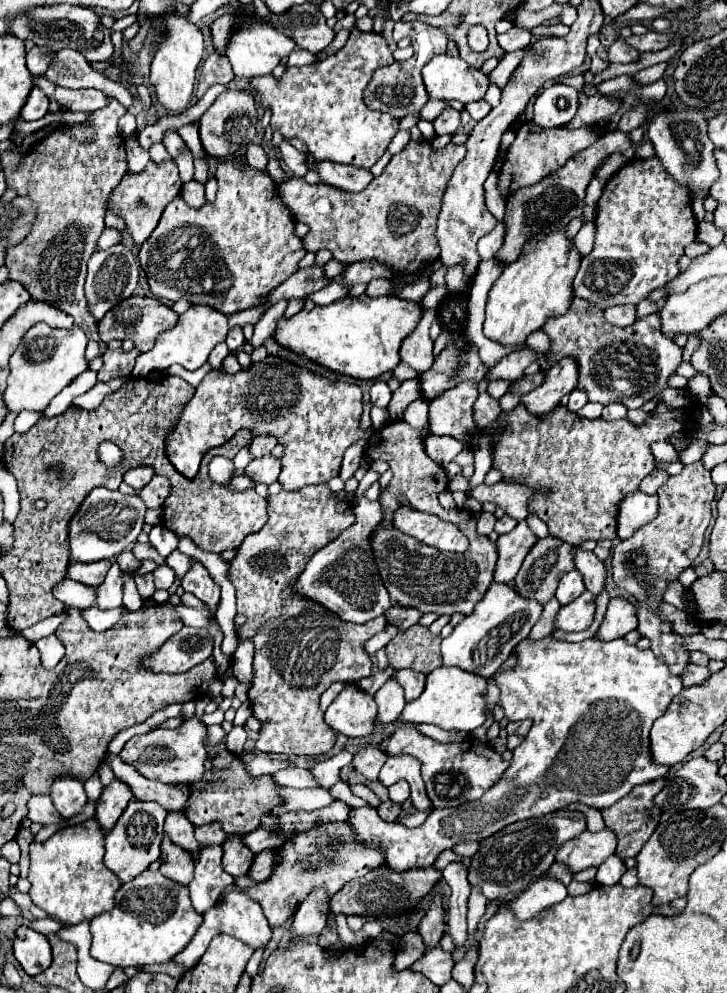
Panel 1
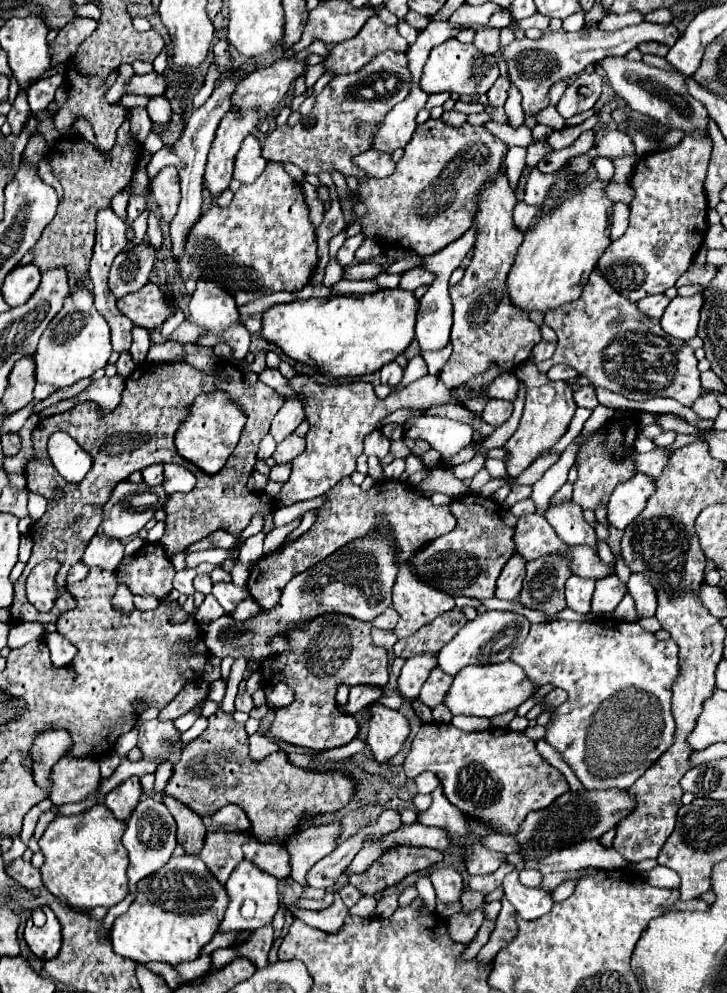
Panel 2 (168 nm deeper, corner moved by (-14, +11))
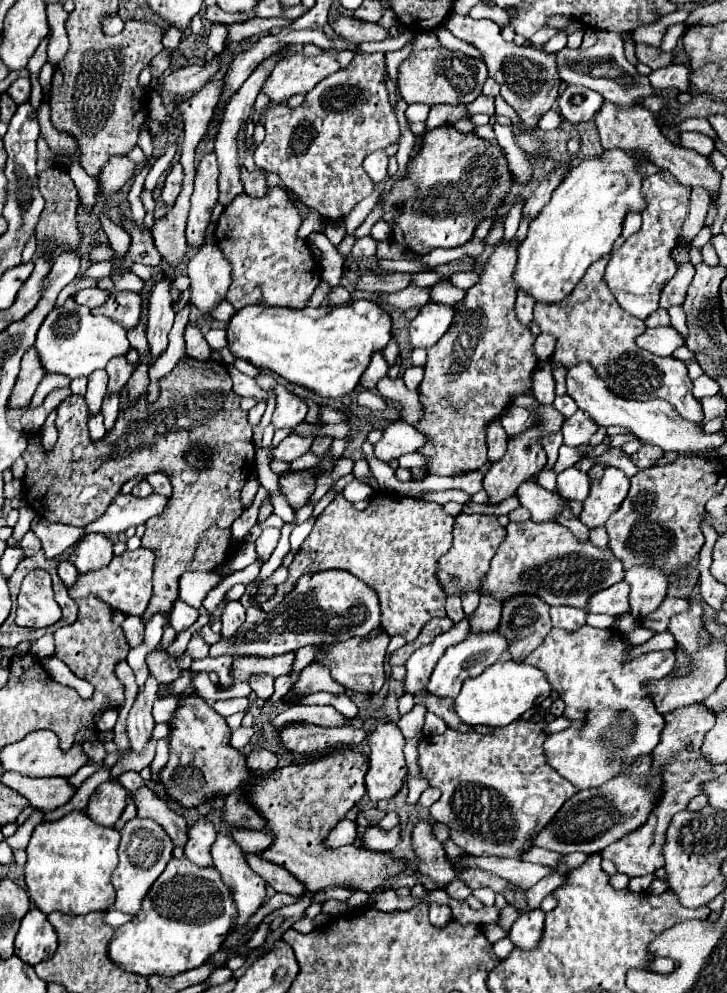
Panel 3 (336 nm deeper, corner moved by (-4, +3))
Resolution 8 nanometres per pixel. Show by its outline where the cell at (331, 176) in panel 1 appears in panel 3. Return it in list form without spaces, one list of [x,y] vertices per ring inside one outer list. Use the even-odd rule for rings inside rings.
[[[374,151],[370,153],[366,159],[364,159],[364,171],[368,173],[368,177],[378,185],[382,183],[388,173],[386,173],[386,167],[388,167],[388,157],[384,151]]]

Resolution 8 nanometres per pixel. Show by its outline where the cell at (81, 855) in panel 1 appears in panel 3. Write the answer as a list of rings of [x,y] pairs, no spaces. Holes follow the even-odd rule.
[[[70,811],[58,821],[36,825],[26,849],[28,863],[24,867],[30,899],[42,913],[60,911],[84,915],[90,911],[106,911],[116,899],[110,877],[118,865],[118,843],[118,829],[94,823],[84,811]]]

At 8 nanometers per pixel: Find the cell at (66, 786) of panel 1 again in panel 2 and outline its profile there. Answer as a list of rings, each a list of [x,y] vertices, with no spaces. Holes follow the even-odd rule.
[[[62,757],[50,773],[54,805],[84,801],[100,783],[100,765],[90,757]]]

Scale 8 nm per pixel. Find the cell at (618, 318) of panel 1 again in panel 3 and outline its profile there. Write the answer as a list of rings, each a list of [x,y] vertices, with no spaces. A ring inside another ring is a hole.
[[[656,309],[646,321],[646,327],[660,327],[660,325],[668,325],[670,323],[670,317],[668,317],[668,311],[664,309]]]

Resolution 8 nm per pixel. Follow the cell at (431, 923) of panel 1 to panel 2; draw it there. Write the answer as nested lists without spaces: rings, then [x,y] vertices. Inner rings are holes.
[[[442,867],[438,871],[434,871],[430,875],[430,881],[436,889],[436,895],[440,901],[444,903],[452,903],[452,901],[458,901],[460,895],[462,895],[462,875],[460,871],[456,871],[454,867]]]

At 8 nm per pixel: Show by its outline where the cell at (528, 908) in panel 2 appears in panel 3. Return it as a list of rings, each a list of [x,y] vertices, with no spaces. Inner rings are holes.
[[[532,909],[520,913],[520,917],[514,921],[508,937],[512,943],[520,949],[532,949],[538,945],[542,937],[542,927],[544,927],[544,911],[542,909]]]

